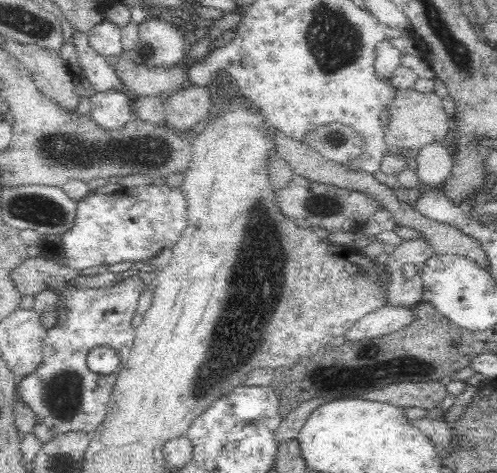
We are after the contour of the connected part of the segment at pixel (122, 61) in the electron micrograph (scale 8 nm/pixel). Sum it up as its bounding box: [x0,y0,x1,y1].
[108,51,190,97]

